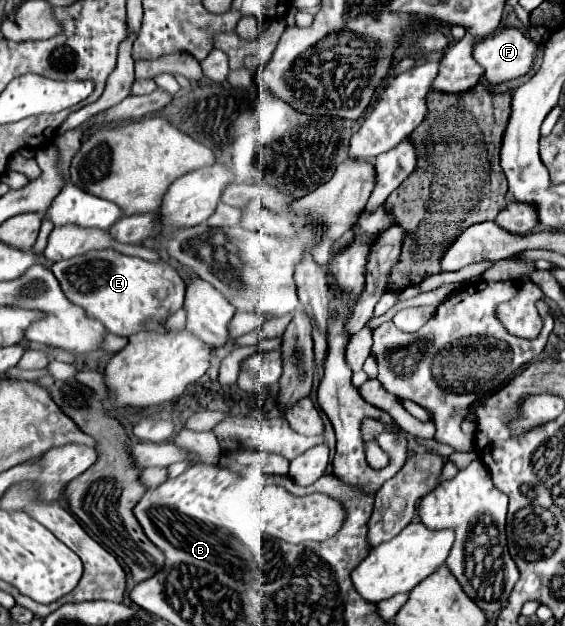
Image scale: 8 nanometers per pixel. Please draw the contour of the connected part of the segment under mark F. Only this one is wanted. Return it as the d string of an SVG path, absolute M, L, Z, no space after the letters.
M500 28L492 38L474 44L474 60L485 70L490 86L518 78L528 72L538 56L540 44L522 36L516 28Z

